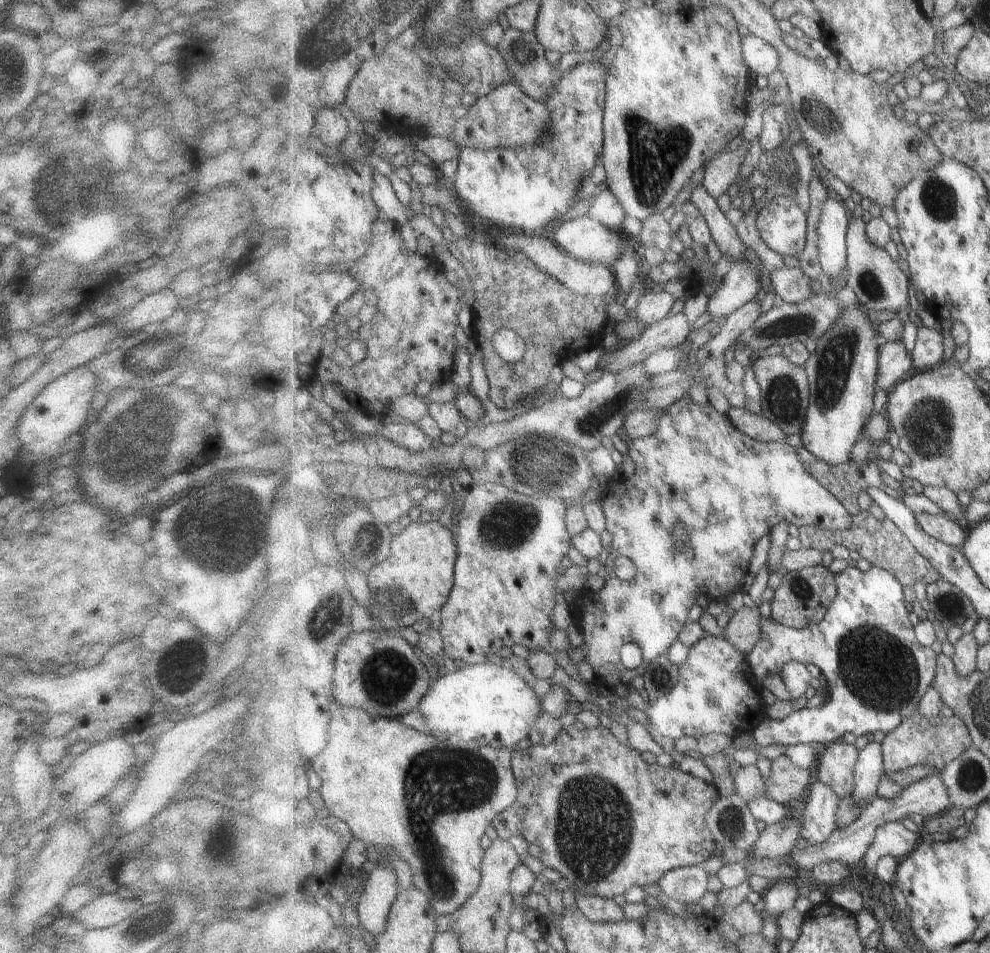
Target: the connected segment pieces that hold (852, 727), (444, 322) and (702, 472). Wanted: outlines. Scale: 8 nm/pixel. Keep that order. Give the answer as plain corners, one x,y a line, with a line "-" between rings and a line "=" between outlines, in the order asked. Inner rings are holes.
849,563
835,576
837,576
835,580
838,584
838,593
829,607
828,614
819,624
796,629
771,618
767,612
762,614
759,642
746,654
752,671
761,684
771,673
779,675
782,668
791,660
802,660
815,672
821,672
827,678
829,698
818,707
812,709
802,707
799,711
793,711
785,720
769,717
763,719
763,722
751,732
755,742
760,746
811,743
823,747
841,740
847,732
861,736
881,730
888,734
918,712
921,699
936,682
938,654
935,654
930,647
922,645
916,635
916,626
909,620
909,610
903,594
904,584
901,584
891,571
884,568
872,566
866,571
861,571
853,563
=
376,220
372,236
372,248
363,259
349,264
346,270
362,284
363,288
375,291
378,304
374,315
362,322
353,335
367,346
366,358
349,370
351,384
345,386
346,398
356,409
378,419
390,411
391,402
397,397
415,394
417,384
429,381
432,384
447,381
455,363
455,344
462,342
460,310
462,292
445,278
445,271
433,256
411,252
404,243
400,228
393,220
=
688,394
678,401
666,406
664,413
658,418
658,427
652,435
628,440
629,452
628,455
635,464
635,473
629,478
621,478
615,476
611,478
609,482
604,482
605,492
602,500
602,507
606,514
608,532
612,536
612,547
609,552
608,558
604,564
603,575
604,584
602,588
596,592
590,592
589,590
581,590
579,600
581,605
573,605
574,616
577,616
577,625
583,632
583,644
581,649
583,650
584,658
593,666
597,674
597,681
595,684
606,686
610,691
613,690
617,684
622,682
624,685
629,686
629,682
635,678
635,676
644,676
646,668
661,655
667,653
667,650
671,648
671,644
678,640
680,630
688,622
687,614
689,614
689,608
695,606
697,598
701,595
712,597
724,597
728,594
735,593
742,590
743,580
745,576
749,574
749,564
751,564
751,558
753,558
753,552
755,552
755,544
770,533
771,529
780,522
790,522
795,524
798,528
803,525
817,525
822,529
830,531
842,531
849,528
852,523
852,514
848,508
832,493
829,489
820,483
804,467
804,463
797,456
796,448
789,446
785,441
761,441
755,438
743,434
733,422
729,421
729,414
717,412
715,408
707,401
703,404
697,404
691,400
691,396
-
659,514
677,514
679,518
673,518
675,521
681,522
685,530
689,532
689,542
685,546
670,547
671,544
668,541
668,536
665,526
665,534
663,534
663,522
659,518
-
619,556
628,557
636,567
636,574
634,577
624,581
617,577
615,574
615,560
-
653,594
658,594
658,601
653,600
-
627,642
633,642
639,646
642,653
641,664
636,669
625,668
619,661
619,648
623,648

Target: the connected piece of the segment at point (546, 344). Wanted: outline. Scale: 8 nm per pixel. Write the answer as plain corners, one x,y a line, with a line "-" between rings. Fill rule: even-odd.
456,238
448,247
453,256
465,268
475,290
475,303
472,308
475,316
473,338
483,355
484,369
489,382
488,397
497,407
513,408
527,395
544,387
551,378
551,372
557,366
561,366
565,360
573,359
575,355
585,349
602,346
605,322
609,320
605,312
604,297
587,298
574,293
553,275
544,273
523,252
507,254
507,250
501,250
493,244
477,242
476,238
-
502,328
515,329
526,340
528,349
523,359
512,363
499,356
494,347
494,336

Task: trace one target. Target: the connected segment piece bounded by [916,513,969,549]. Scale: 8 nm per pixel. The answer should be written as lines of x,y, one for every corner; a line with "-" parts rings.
916,514
918,525
929,535
945,544
962,548
969,530
961,528
957,520
949,520
945,514

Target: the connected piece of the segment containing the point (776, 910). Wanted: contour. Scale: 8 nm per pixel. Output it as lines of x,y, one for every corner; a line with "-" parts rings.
781,878
776,880
762,897
765,902
762,915
764,918
769,916
775,918
792,908
793,904
799,900
799,888
791,879

